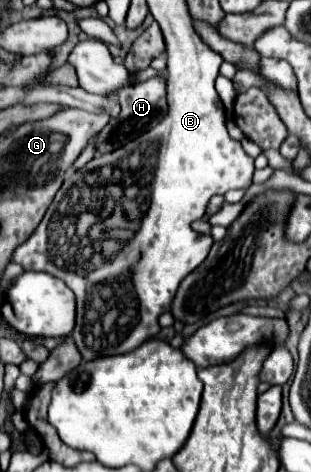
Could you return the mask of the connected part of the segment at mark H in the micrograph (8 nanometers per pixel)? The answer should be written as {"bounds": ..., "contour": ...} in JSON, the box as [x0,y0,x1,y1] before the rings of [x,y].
{"bounds":[92,75,166,155],"contour":[[[164,75],[142,81],[134,87],[124,87],[118,93],[118,103],[120,103],[120,113],[116,117],[112,117],[108,121],[108,125],[104,129],[100,129],[94,137],[92,137],[92,145],[96,147],[96,155],[104,155],[104,153],[112,153],[118,147],[138,139],[142,133],[146,133],[148,129],[152,129],[154,125],[158,125],[166,113],[166,89],[164,89]]]}

